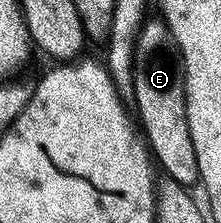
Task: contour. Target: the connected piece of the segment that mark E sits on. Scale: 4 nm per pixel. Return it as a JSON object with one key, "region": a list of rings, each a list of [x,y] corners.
{"region":[[[161,18],[147,19],[136,38],[132,102],[134,106],[138,106],[136,120],[140,125],[141,135],[149,147],[153,163],[161,171],[162,168],[166,171],[163,172],[165,179],[187,186],[197,185],[200,180],[200,166],[196,146],[192,146],[192,134],[188,130],[186,67],[178,43],[170,33],[170,27]]]}

